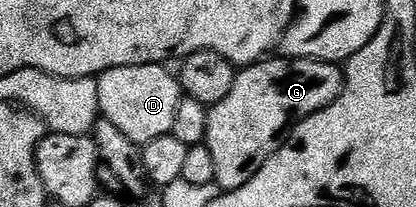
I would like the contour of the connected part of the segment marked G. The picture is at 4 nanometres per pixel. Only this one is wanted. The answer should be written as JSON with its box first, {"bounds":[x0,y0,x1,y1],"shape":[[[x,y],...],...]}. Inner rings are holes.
{"bounds":[204,55,343,190],"shape":[[[278,55],[273,59],[255,61],[253,65],[239,68],[234,75],[232,91],[228,91],[228,95],[224,95],[220,103],[209,106],[210,118],[204,144],[212,151],[212,159],[216,162],[216,184],[219,190],[244,187],[244,183],[248,183],[248,179],[252,179],[256,171],[260,171],[263,163],[290,136],[291,129],[316,111],[332,104],[342,94],[343,84],[343,66],[333,61]]]}

